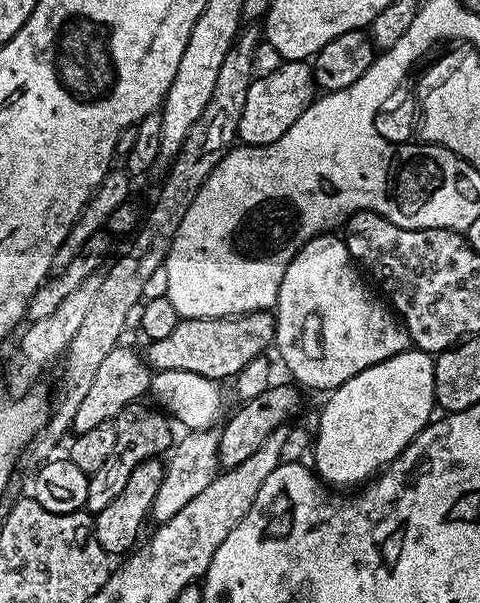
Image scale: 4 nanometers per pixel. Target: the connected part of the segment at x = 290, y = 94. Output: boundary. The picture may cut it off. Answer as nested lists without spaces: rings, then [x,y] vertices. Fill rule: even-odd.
[[[282,60],[279,68],[271,70],[267,76],[255,75],[254,81],[248,86],[248,98],[244,102],[244,114],[240,114],[240,126],[237,139],[243,145],[255,148],[268,146],[276,142],[276,138],[284,138],[296,118],[308,110],[308,106],[316,99],[314,70],[304,60]]]

